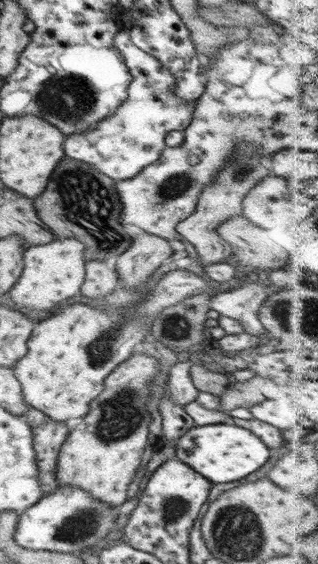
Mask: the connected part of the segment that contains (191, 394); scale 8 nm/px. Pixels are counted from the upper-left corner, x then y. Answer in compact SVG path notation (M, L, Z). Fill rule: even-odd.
M183 356L177 364L169 368L168 379L165 381L168 396L183 406L192 403L200 392L196 389L192 376L190 376L193 364L193 359Z

